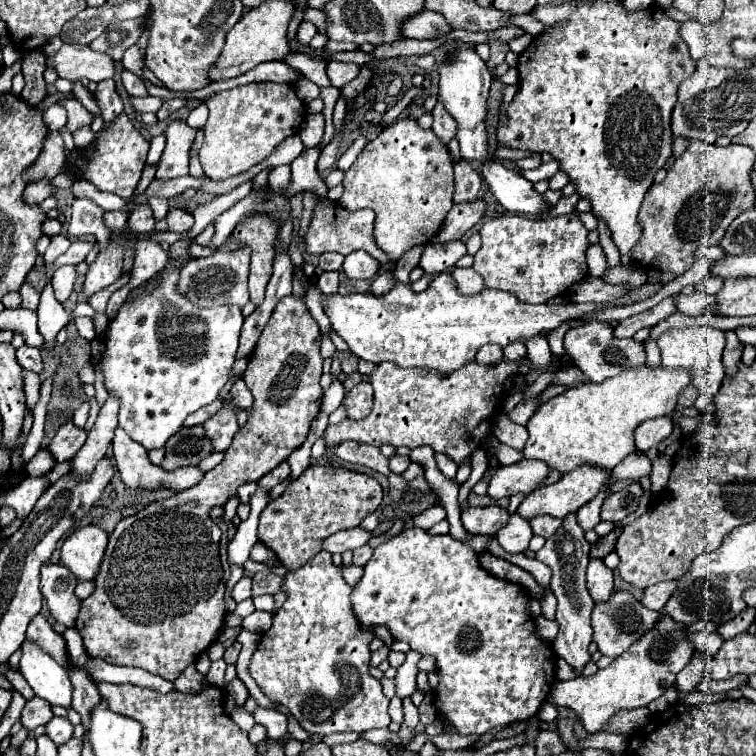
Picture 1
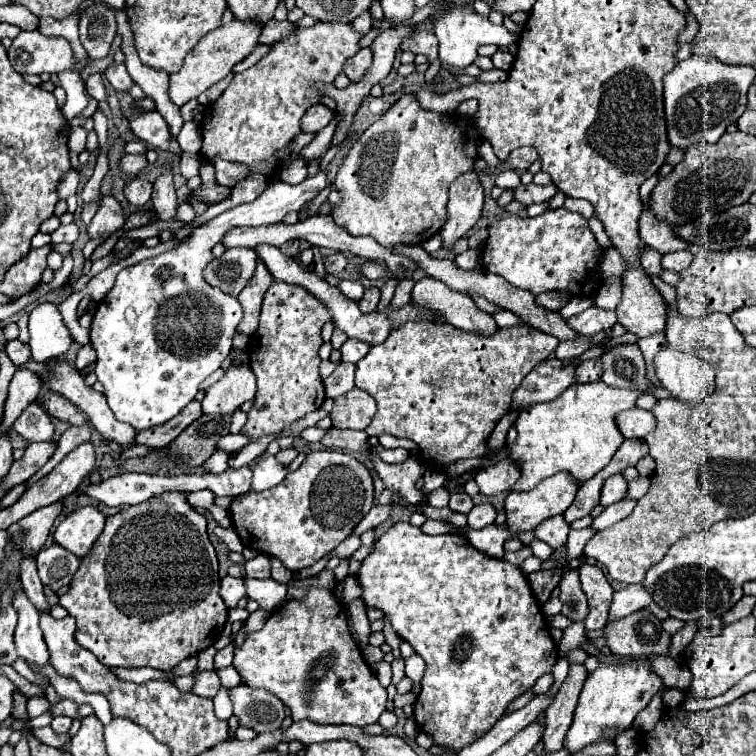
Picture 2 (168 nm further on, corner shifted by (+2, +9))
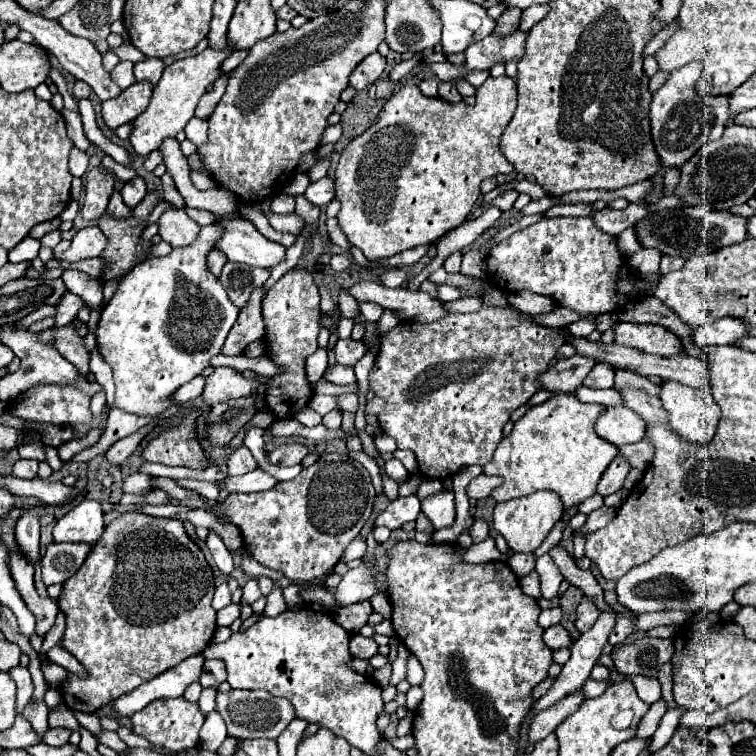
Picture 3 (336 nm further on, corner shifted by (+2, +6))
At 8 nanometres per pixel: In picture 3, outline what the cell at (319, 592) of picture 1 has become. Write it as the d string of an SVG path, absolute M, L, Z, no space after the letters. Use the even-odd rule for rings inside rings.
M300 608L300 610L286 610L276 618L264 616L256 624L252 624L246 632L234 632L222 644L210 644L204 652L204 658L220 658L226 662L228 682L232 688L246 688L246 690L266 690L272 696L282 696L292 702L296 708L296 716L330 728L338 738L348 740L354 748L360 748L366 754L372 754L374 746L380 742L380 734L376 730L378 714L384 710L384 702L380 696L380 688L370 682L364 674L358 674L350 668L350 632L346 632L326 610L314 608Z

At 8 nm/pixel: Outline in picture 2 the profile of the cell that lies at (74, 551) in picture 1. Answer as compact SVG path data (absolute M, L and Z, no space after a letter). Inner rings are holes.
M80 507L72 511L54 531L58 545L66 547L78 557L84 557L104 529L104 515L96 507Z

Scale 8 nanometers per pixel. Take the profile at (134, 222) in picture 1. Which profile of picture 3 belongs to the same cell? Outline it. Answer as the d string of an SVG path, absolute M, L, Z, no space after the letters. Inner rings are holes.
M136 176L134 180L126 182L124 188L120 190L120 194L122 194L126 206L136 208L136 204L140 204L140 200L144 200L144 196L146 196L146 182L144 182L144 178Z

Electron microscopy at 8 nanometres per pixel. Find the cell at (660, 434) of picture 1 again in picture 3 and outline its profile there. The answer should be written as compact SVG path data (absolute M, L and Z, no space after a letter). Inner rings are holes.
M626 406L608 408L596 422L596 432L604 440L622 446L630 442L640 442L644 436L644 420Z

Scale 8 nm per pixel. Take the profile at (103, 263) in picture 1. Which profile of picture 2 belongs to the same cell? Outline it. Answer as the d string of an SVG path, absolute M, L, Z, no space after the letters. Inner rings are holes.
M104 195L94 219L88 225L88 233L90 233L90 237L96 237L96 235L110 237L112 233L122 229L124 219L126 219L124 211L122 211L120 203L114 199L114 195Z

